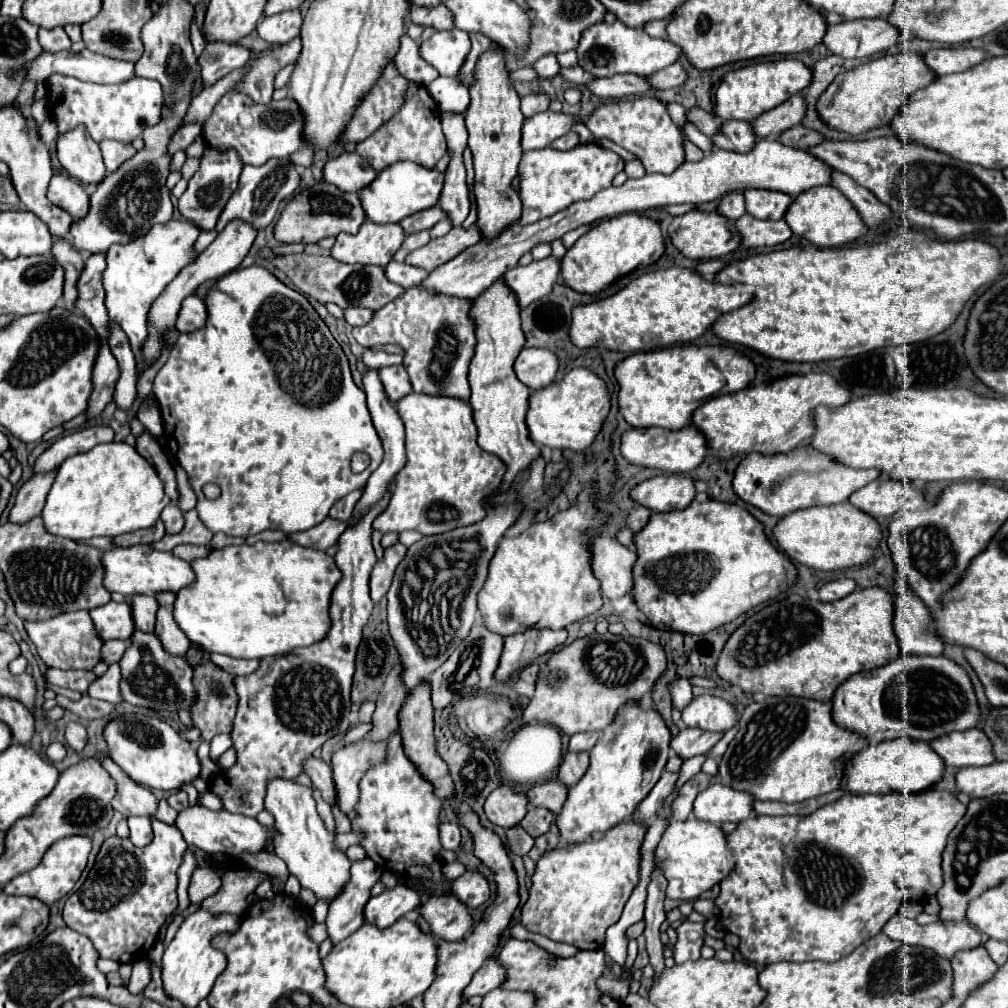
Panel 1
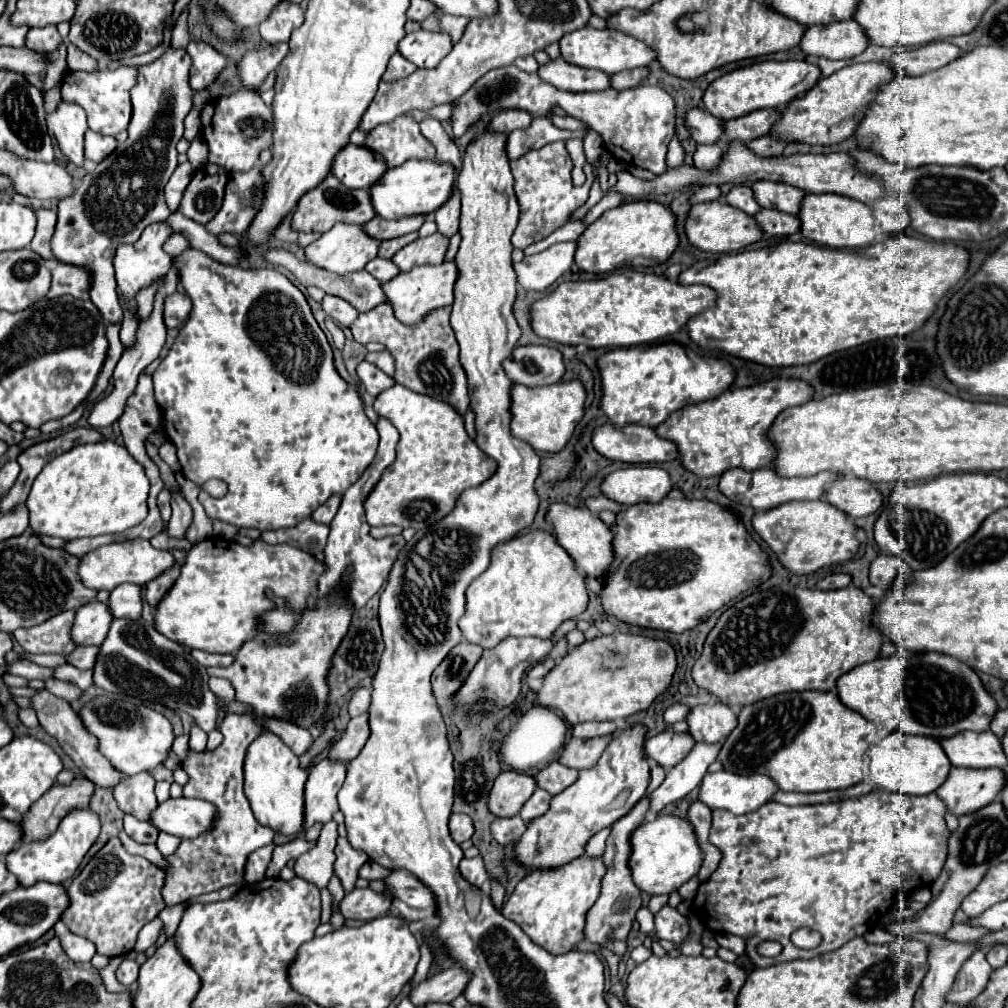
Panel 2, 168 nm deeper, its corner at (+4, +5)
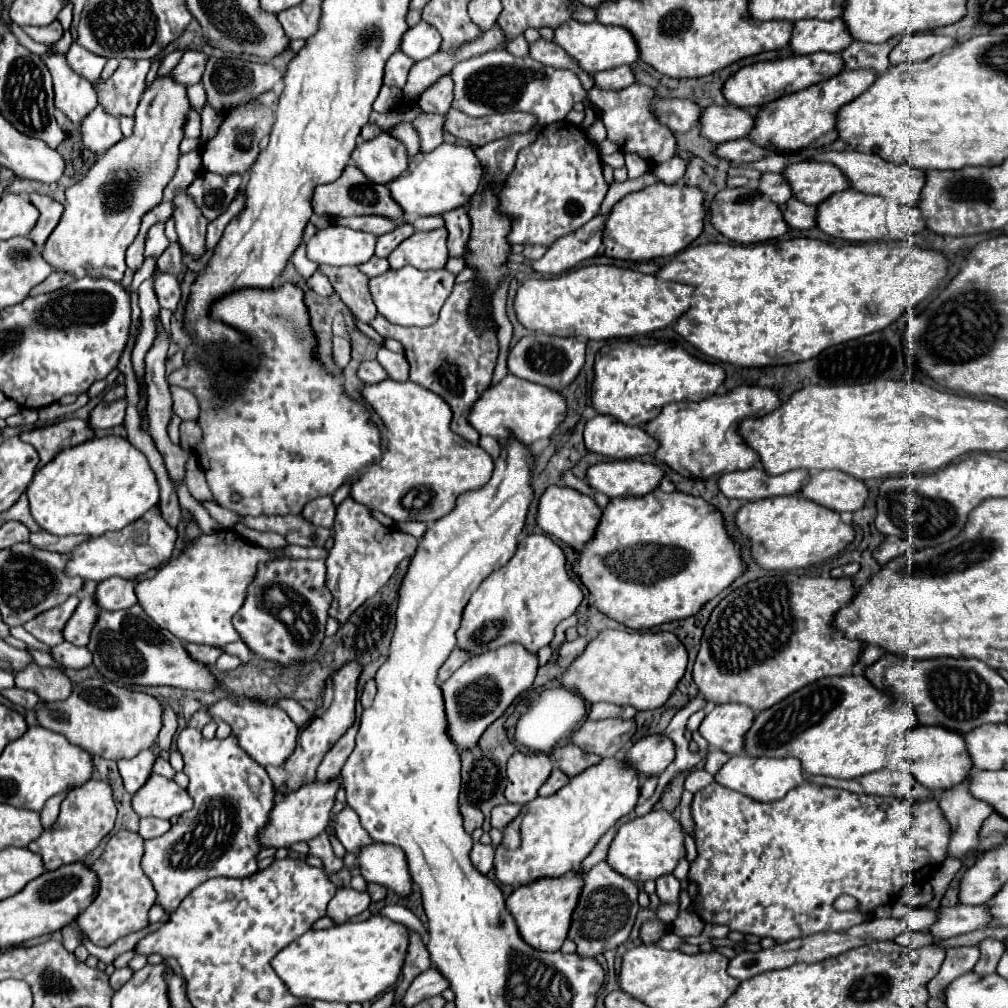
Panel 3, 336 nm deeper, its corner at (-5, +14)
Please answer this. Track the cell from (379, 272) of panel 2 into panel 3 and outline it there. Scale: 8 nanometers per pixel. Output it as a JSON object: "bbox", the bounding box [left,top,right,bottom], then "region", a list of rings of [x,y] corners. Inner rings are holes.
{"bbox":[358,256,390,278],"region":[[[372,256],[366,264],[360,264],[358,268],[360,268],[364,274],[368,274],[368,276],[372,278],[372,276],[380,276],[380,274],[384,274],[386,270],[390,270],[390,264],[388,264],[388,260],[386,260],[386,258]]]}

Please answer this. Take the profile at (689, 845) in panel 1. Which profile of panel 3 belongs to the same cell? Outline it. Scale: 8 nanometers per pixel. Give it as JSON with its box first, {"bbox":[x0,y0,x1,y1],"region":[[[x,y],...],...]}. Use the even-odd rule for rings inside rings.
{"bbox":[606,810,686,882],"region":[[[652,810],[650,814],[634,818],[620,826],[616,838],[610,844],[606,862],[612,864],[616,872],[628,876],[630,880],[648,882],[648,880],[658,880],[660,876],[674,874],[682,858],[686,858],[682,824],[668,810]]]}

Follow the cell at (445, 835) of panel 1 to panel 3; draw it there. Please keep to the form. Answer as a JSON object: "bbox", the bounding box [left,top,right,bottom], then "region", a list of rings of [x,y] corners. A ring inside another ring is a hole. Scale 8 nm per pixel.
{"bbox":[460,804,484,834],"region":[[[464,804],[464,806],[460,806],[460,812],[462,812],[462,816],[464,816],[464,830],[466,830],[468,834],[472,834],[476,828],[482,826],[484,814],[482,814],[480,808],[476,808],[474,804]]]}

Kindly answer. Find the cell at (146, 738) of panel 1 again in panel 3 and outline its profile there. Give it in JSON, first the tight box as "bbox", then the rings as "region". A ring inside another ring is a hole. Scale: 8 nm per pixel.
{"bbox":[40,678,162,760],"region":[[[90,678],[76,684],[68,700],[40,704],[40,726],[64,734],[72,744],[106,760],[130,760],[142,750],[152,750],[162,730],[162,702],[150,694],[116,686],[114,682]]]}

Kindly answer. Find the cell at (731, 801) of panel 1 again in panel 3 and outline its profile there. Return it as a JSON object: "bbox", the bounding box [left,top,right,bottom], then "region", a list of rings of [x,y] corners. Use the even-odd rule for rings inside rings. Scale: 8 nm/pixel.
{"bbox":[714,756,804,802],"region":[[[732,756],[714,776],[714,780],[730,790],[736,790],[756,802],[772,802],[786,796],[788,790],[804,782],[800,762],[796,758],[750,758],[750,756]]]}

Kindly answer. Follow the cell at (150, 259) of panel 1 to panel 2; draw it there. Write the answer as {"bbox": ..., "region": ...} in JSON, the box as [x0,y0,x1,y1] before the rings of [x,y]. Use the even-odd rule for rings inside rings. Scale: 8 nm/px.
{"bbox":[115,223,173,313],"region":[[[155,223],[155,225],[149,225],[139,241],[131,243],[131,245],[119,245],[117,253],[115,253],[115,277],[117,277],[117,289],[119,289],[119,295],[125,295],[131,311],[135,313],[135,295],[141,287],[153,283],[155,279],[167,275],[167,271],[171,269],[171,255],[163,253],[163,243],[165,239],[171,235],[173,231],[167,229],[167,225],[163,223]]]}

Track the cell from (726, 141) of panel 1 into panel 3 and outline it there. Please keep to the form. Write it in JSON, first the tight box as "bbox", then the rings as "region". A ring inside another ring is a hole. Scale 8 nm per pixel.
{"bbox":[656,96,702,134],"region":[[[660,96],[656,100],[656,114],[676,134],[684,134],[684,132],[692,130],[694,126],[698,126],[700,110],[702,108],[692,100],[680,100],[680,98],[664,100]]]}

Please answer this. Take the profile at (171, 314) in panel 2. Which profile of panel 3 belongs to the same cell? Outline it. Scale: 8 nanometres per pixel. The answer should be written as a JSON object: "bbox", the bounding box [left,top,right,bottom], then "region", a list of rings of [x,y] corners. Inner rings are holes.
{"bbox":[154,274,182,312],"region":[[[158,274],[154,288],[156,288],[156,294],[158,294],[160,306],[170,310],[170,312],[176,312],[176,308],[180,304],[180,298],[182,298],[178,278],[172,276],[172,274]]]}

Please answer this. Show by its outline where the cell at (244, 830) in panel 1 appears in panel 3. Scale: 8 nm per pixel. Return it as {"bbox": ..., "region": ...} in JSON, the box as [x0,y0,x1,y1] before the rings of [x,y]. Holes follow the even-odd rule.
{"bbox":[132,774,192,820],"region":[[[152,774],[150,780],[132,798],[132,808],[138,816],[156,816],[170,820],[192,810],[192,798],[174,780]]]}

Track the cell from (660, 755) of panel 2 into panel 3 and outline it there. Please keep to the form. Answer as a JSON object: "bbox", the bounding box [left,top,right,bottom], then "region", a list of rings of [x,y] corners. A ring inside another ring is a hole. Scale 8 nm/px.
{"bbox":[626,734,676,776],"region":[[[650,734],[632,746],[632,750],[626,754],[626,762],[638,770],[640,776],[658,776],[672,762],[672,756],[676,756],[672,740],[668,740],[664,734]]]}

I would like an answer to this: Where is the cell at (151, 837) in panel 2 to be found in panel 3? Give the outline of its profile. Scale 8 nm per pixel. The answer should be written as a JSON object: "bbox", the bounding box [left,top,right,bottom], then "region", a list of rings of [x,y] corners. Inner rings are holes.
{"bbox":[138,818,170,840],"region":[[[140,818],[140,830],[138,834],[148,840],[148,838],[156,838],[156,836],[162,836],[164,832],[168,832],[170,828],[170,822],[168,820],[160,820],[160,818]]]}

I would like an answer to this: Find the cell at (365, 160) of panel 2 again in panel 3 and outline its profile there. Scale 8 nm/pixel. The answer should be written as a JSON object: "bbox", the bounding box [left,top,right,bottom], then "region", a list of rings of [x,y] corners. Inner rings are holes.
{"bbox":[352,132,408,184],"region":[[[382,132],[380,136],[358,144],[352,152],[354,164],[376,184],[390,184],[408,166],[404,144]]]}

